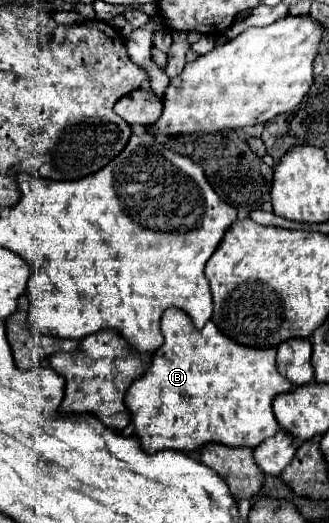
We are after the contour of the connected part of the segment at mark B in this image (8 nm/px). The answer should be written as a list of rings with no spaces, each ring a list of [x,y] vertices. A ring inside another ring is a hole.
[[[167,309],[161,319],[161,331],[165,343],[153,353],[147,373],[133,381],[125,395],[125,407],[129,409],[135,437],[145,453],[157,453],[163,449],[175,451],[199,451],[207,443],[221,443],[227,447],[259,447],[267,437],[279,431],[277,419],[271,411],[271,403],[279,393],[291,391],[293,385],[285,381],[275,367],[275,349],[249,349],[241,347],[209,321],[203,329],[195,329],[189,315],[181,309]]]

